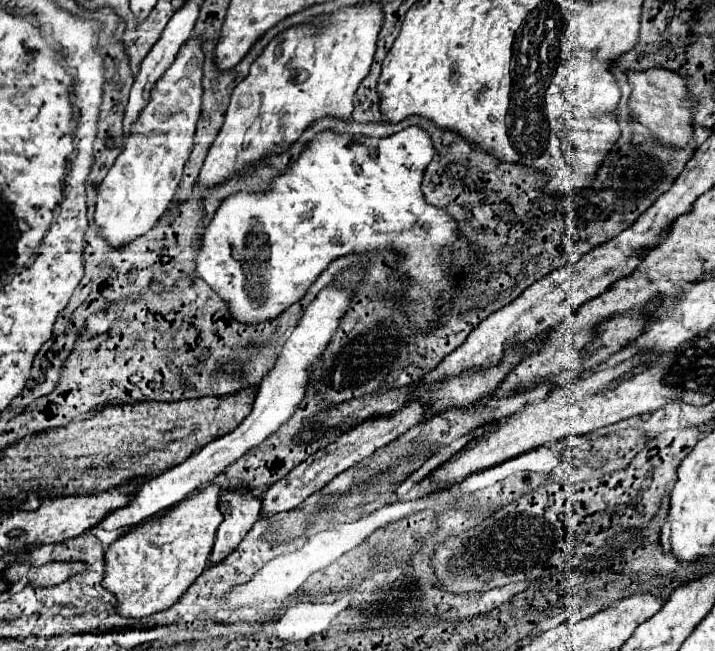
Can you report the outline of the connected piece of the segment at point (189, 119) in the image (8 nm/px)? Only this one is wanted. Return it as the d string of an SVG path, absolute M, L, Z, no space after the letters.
M199 36L199 38L187 40L179 48L175 62L153 84L147 106L139 112L137 120L131 126L131 132L125 136L125 146L123 146L121 156L115 160L109 174L105 176L105 180L99 186L97 206L95 206L95 222L101 228L103 238L115 248L129 244L139 234L145 234L157 222L159 214L163 214L163 210L167 210L167 206L171 204L175 190L181 182L183 166L189 160L189 154L193 148L195 126L201 116L201 96L203 96L201 80L203 80L203 62L205 62L203 42L205 42L205 38Z

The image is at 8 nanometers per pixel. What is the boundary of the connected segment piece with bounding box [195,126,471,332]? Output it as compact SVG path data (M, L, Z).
M407 126L407 128L403 128L401 132L395 132L395 134L387 136L387 138L359 138L359 140L353 138L351 134L339 134L339 132L333 132L333 130L323 130L323 132L315 134L313 140L309 140L309 142L303 146L301 154L299 154L293 162L289 162L287 172L281 172L281 174L277 174L277 176L271 178L271 188L269 188L269 190L265 190L265 192L245 192L245 190L239 190L239 192L235 192L235 194L223 198L223 202L219 204L219 208L217 208L217 212L213 214L211 222L209 222L209 224L205 226L205 230L203 230L199 254L197 254L197 258L195 258L195 270L197 270L197 274L227 302L227 306L231 308L231 316L233 316L235 320L241 320L241 322L247 322L247 324L257 324L257 322L261 322L261 320L271 320L271 318L279 316L287 306L291 306L293 302L297 302L297 300L305 294L305 290L313 284L313 280L315 280L315 278L327 268L327 264L329 264L331 260L335 260L337 256L343 256L343 254L349 254L349 252L365 252L365 250L391 248L391 250L395 250L395 252L405 254L405 260L399 262L397 270L399 270L399 274L403 274L405 278L411 280L409 290L407 290L407 296L409 296L409 300L411 300L411 302L409 302L409 314L407 314L407 316L409 316L413 328L417 328L417 330L421 330L421 332L427 332L427 330L433 326L433 322L437 320L437 316L439 316L439 310L437 310L439 302L435 302L435 300L437 300L439 296L443 296L443 292L447 292L447 290L445 290L445 288L447 288L445 282L449 280L449 276L455 276L455 274L463 268L463 264L467 264L469 258L471 258L471 254L469 254L469 250L467 250L467 240L465 240L465 238L459 238L459 234L457 234L457 222L453 222L453 220L449 218L449 214L445 214L443 210L439 210L439 208L427 204L425 198L423 198L423 194L421 194L419 182L421 182L423 170L425 170L425 166L431 162L433 154L435 154L435 148L433 148L431 136L429 136L429 132L427 132L425 128L421 128L421 126Z

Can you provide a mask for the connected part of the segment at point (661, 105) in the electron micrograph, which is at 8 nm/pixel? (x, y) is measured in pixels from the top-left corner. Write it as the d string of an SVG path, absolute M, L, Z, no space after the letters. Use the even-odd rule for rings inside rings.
M655 66L643 72L627 70L627 80L631 86L631 96L627 102L631 118L635 118L645 128L649 128L661 144L671 148L685 148L695 134L693 112L697 102L689 92L687 78L673 70Z

